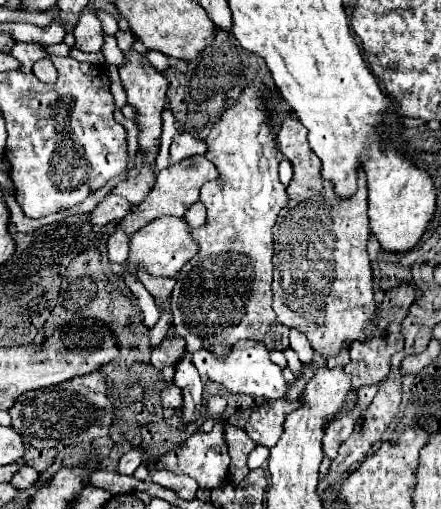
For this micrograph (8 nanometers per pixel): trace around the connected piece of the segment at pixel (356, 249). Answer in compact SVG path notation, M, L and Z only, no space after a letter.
M287 112L283 126L279 130L279 150L287 156L293 164L295 176L289 182L289 204L285 210L279 212L277 224L273 226L273 266L275 266L275 280L273 280L273 310L277 314L277 322L285 326L295 326L301 330L313 350L323 352L327 356L335 356L341 350L341 344L347 340L365 340L367 320L375 310L375 294L373 294L373 278L367 254L367 240L369 240L369 216L367 216L367 184L365 184L365 170L359 172L359 188L353 196L341 198L337 196L333 182L321 176L321 160L309 148L307 142L307 128Z

